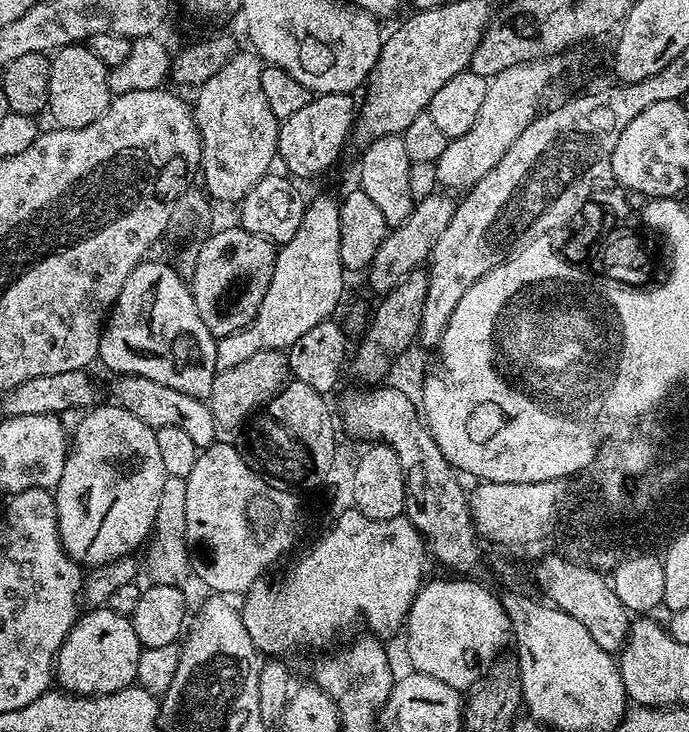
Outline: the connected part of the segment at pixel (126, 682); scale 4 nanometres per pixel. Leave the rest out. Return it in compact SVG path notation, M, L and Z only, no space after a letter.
M106 606L85 611L68 631L60 655L56 657L55 683L63 691L78 696L105 696L133 687L141 651L142 645L129 617Z

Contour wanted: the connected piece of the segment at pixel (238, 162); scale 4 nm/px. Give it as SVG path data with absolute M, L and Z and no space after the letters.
M252 50L236 51L229 61L209 81L198 88L194 111L196 125L200 131L200 167L204 172L204 184L207 195L213 201L233 200L239 202L263 176L269 175L272 159L275 161L280 147L281 121L276 119L274 110L266 103L262 91L262 70L264 60Z

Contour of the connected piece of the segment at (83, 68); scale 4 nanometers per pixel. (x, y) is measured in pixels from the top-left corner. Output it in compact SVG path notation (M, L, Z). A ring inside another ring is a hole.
M83 43L56 49L51 62L47 115L52 115L62 128L90 126L90 122L102 118L114 95L108 81L110 68Z

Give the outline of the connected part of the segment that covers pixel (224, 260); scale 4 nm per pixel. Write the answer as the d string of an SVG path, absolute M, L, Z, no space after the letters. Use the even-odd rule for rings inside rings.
M233 226L208 236L198 247L198 258L190 281L192 297L214 337L229 336L242 330L258 314L266 286L274 278L278 248L271 240Z

